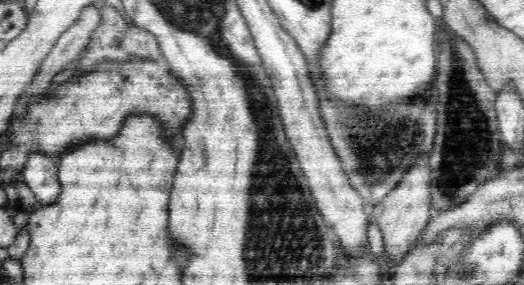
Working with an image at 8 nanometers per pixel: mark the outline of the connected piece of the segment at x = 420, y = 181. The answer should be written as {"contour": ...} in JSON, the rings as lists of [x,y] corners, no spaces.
{"contour":[[[430,153],[417,159],[413,167],[407,171],[391,193],[384,197],[379,203],[369,208],[372,218],[379,227],[383,241],[386,259],[395,266],[405,259],[409,249],[415,245],[415,241],[421,237],[427,223],[433,213],[431,207],[431,168],[428,164]]]}

